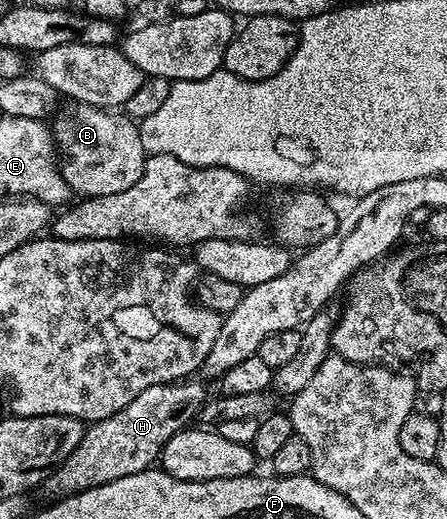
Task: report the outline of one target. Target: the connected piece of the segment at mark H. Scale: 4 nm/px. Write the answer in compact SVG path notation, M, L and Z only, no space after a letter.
M179 380L169 384L161 382L144 388L132 404L124 404L120 412L99 422L89 423L82 431L80 444L60 465L55 466L45 479L44 490L54 496L69 496L79 490L96 488L124 476L132 476L141 470L149 470L159 461L163 444L177 430L187 429L193 418L199 417L208 391L198 380Z

